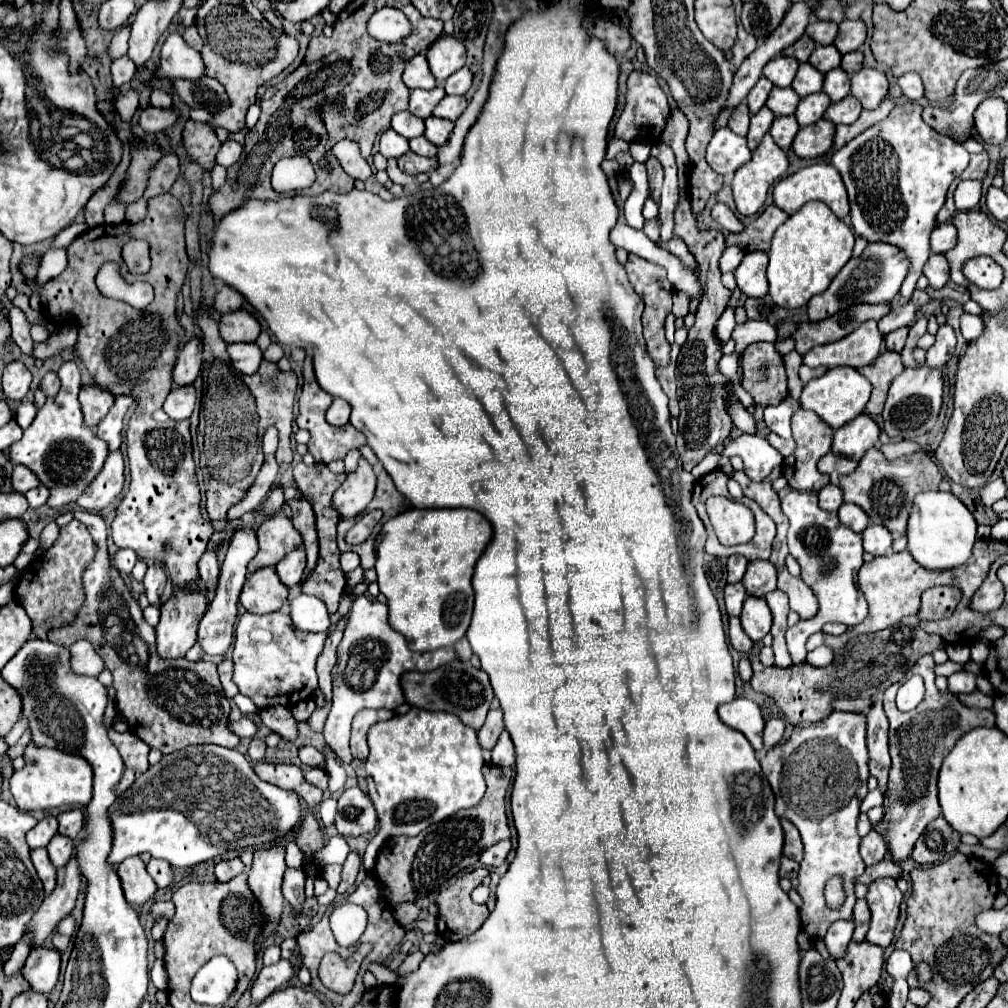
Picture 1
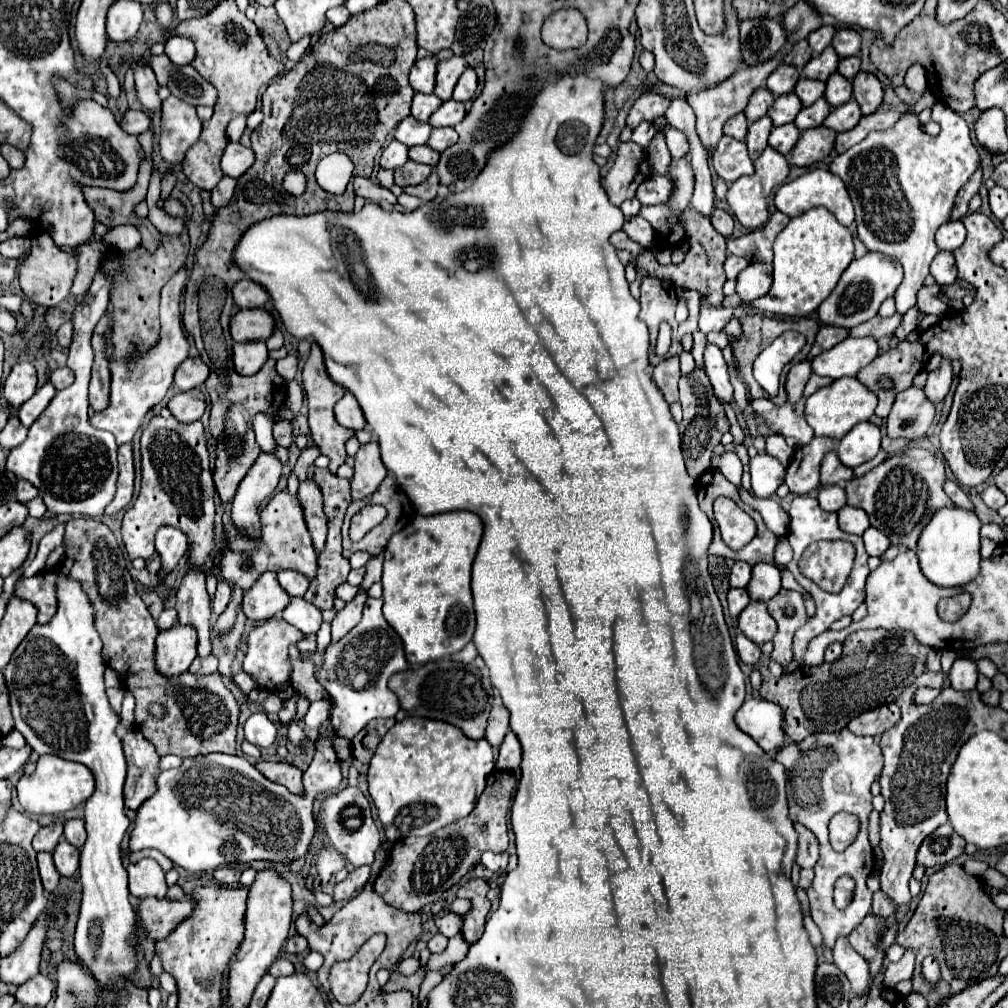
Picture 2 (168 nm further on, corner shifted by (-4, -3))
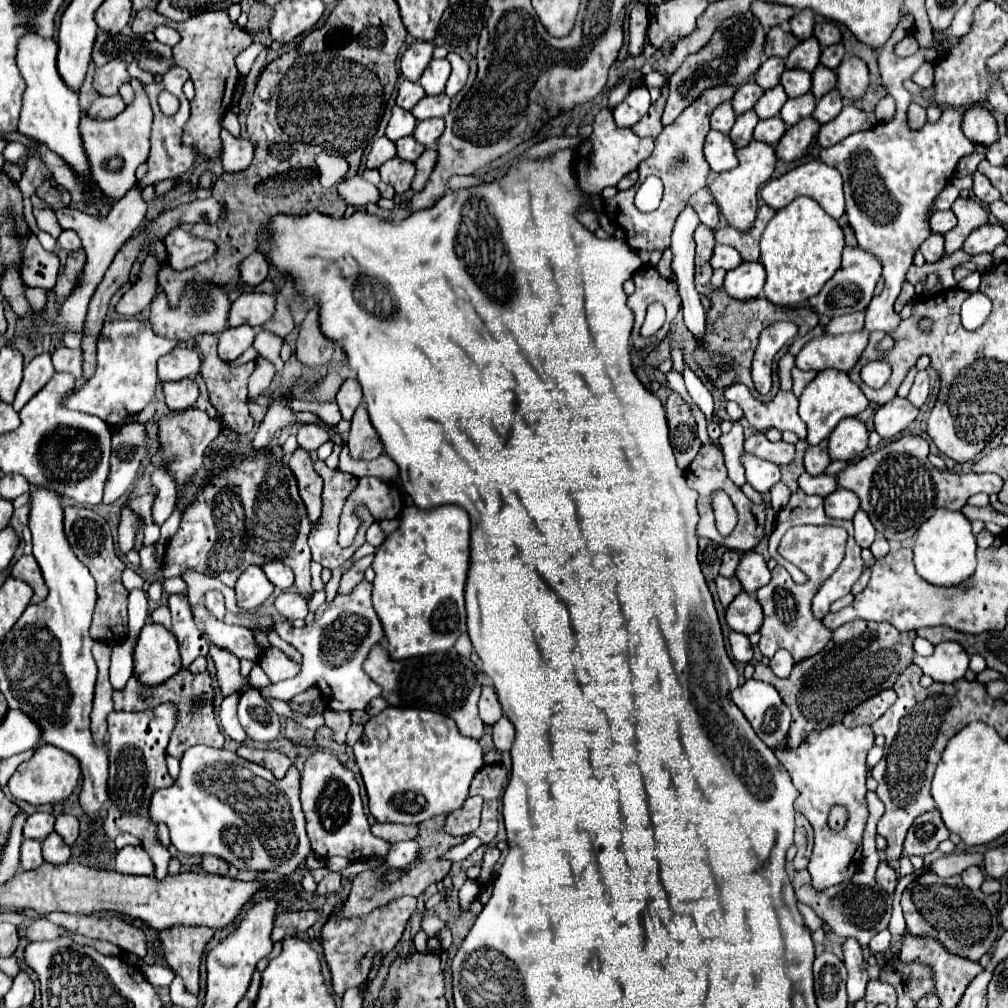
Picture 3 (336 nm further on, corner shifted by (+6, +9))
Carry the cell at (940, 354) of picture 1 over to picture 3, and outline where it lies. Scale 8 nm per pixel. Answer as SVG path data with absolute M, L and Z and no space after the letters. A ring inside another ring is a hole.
M922 369L922 371L918 371L918 375L916 375L916 379L914 379L914 385L912 385L912 389L910 389L908 399L910 399L916 407L922 407L924 401L926 401L926 397L928 397L928 393L930 393L930 375L928 375L926 369Z

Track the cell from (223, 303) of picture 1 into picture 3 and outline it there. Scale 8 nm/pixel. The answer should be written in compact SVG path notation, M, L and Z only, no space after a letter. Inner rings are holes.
M254 251L252 255L248 255L242 263L240 263L240 281L246 285L246 287L256 287L260 285L266 275L268 275L268 259L266 255Z

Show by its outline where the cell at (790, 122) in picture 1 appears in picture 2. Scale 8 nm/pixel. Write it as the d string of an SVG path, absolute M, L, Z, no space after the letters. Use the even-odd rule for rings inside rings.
M788 123L788 125L780 125L780 127L774 127L770 137L768 137L768 145L772 145L778 153L782 155L788 155L792 151L792 147L796 145L800 137L800 131L796 129L794 123Z

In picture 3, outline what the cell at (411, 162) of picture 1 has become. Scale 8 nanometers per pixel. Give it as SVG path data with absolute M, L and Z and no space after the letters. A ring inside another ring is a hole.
M392 157L392 159L388 159L388 161L384 161L380 165L382 181L392 185L396 189L396 193L404 193L406 189L410 189L414 173L416 173L414 163L412 161L404 161L400 157Z

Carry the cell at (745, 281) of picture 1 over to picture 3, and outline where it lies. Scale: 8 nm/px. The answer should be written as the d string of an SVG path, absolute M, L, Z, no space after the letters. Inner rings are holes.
M742 261L740 267L734 267L726 273L724 289L730 297L746 301L756 297L766 281L766 271L758 261Z

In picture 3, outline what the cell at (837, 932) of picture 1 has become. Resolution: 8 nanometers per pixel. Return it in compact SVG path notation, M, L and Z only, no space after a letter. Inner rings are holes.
M846 939L842 943L842 955L844 955L846 971L848 971L848 979L846 979L848 1003L854 1005L856 1001L864 997L864 991L866 991L866 981L868 981L866 961L856 939Z

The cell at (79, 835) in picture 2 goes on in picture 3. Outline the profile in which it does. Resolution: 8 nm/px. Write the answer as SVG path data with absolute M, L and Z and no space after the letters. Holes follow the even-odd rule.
M58 815L56 817L56 833L68 843L72 845L78 839L78 819L74 815Z

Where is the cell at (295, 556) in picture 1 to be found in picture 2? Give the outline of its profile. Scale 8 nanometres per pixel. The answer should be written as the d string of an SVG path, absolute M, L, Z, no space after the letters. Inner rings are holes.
M280 571L278 583L290 597L302 597L310 585L310 581L298 571Z

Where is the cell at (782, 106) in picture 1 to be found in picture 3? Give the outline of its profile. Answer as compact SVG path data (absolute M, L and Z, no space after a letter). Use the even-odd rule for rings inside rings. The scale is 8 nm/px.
M776 85L774 89L764 91L762 99L754 105L754 111L758 113L758 117L760 117L760 119L776 117L776 115L780 113L782 105L786 103L786 99L788 99L788 95L786 95L784 87L782 87L782 85Z

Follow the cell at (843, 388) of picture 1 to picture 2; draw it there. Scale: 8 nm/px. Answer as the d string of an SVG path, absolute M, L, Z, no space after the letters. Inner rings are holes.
M842 377L828 387L818 389L814 395L806 399L806 421L814 429L816 437L830 437L840 441L856 423L868 421L876 409L876 395L868 391L858 379Z

